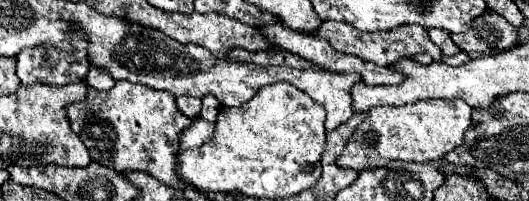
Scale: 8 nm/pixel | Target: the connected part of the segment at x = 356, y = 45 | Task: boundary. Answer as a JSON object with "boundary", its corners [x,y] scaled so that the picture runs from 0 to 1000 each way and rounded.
{"boundary":[[[609,104],[609,134],[590,154],[594,174],[605,174],[609,194],[620,194],[628,234],[643,264],[662,264],[677,274],[681,294],[703,303],[711,323],[741,323],[756,284],[775,284],[786,264],[809,264],[817,274],[820,303],[836,294],[836,264],[828,234],[809,194],[809,154],[790,124],[764,124],[764,134],[745,134],[741,154],[715,154],[715,164],[696,164],[696,154],[677,154],[673,134],[658,114],[639,114],[639,104]]]}

